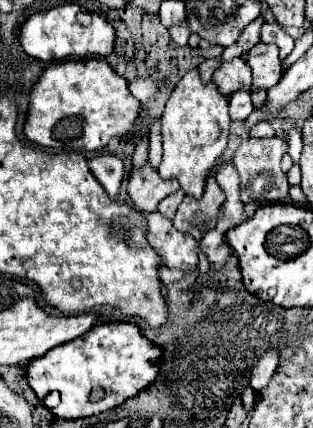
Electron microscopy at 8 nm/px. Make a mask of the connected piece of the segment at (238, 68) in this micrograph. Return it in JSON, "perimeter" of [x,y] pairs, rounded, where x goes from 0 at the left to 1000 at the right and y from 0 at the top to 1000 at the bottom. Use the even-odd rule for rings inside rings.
{"perimeter":[[[757,133],[732,147],[712,147],[681,171],[681,189],[719,227],[744,222],[751,213],[770,213],[770,208],[796,213],[802,208],[802,161],[796,161],[783,138]]]}

